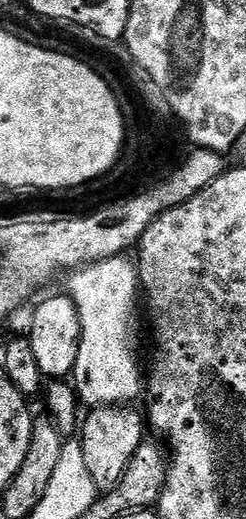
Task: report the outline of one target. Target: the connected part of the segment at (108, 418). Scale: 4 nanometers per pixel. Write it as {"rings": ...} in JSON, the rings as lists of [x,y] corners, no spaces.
{"rings":[[[94,407],[85,414],[80,425],[82,433],[82,453],[80,460],[87,465],[88,475],[92,475],[92,483],[96,483],[99,491],[114,489],[122,476],[128,471],[128,465],[142,446],[144,434],[144,417],[133,413],[130,407]]]}

